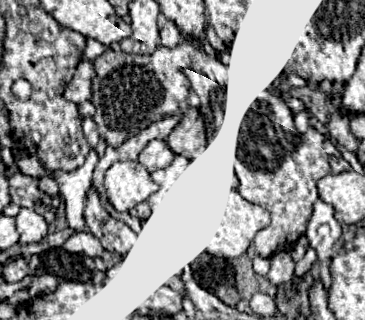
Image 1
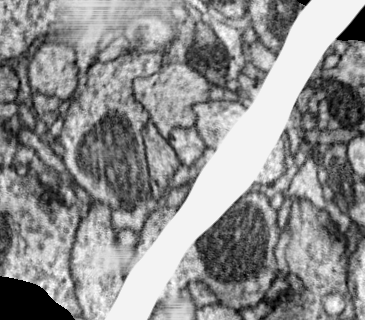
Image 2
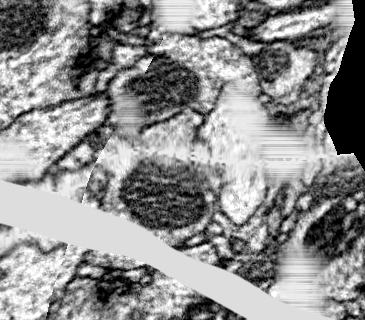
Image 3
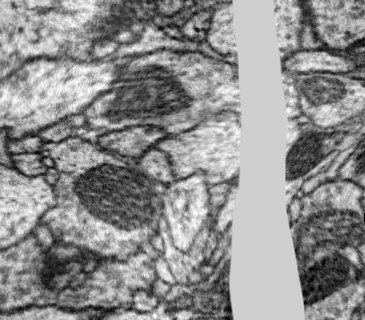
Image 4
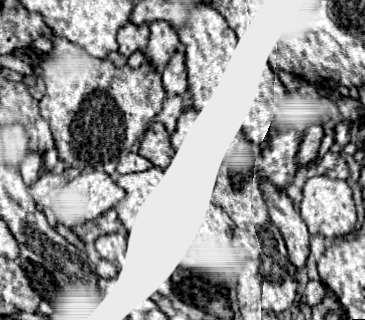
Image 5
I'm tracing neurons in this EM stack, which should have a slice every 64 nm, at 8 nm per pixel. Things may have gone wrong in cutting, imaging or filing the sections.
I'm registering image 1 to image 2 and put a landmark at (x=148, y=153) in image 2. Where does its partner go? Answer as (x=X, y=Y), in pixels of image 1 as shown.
(x=203, y=141)

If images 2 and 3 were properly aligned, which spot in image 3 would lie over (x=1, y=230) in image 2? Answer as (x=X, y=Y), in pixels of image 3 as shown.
(x=32, y=35)

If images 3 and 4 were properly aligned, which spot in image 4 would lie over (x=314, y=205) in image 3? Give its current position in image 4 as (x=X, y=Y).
(x=307, y=246)

